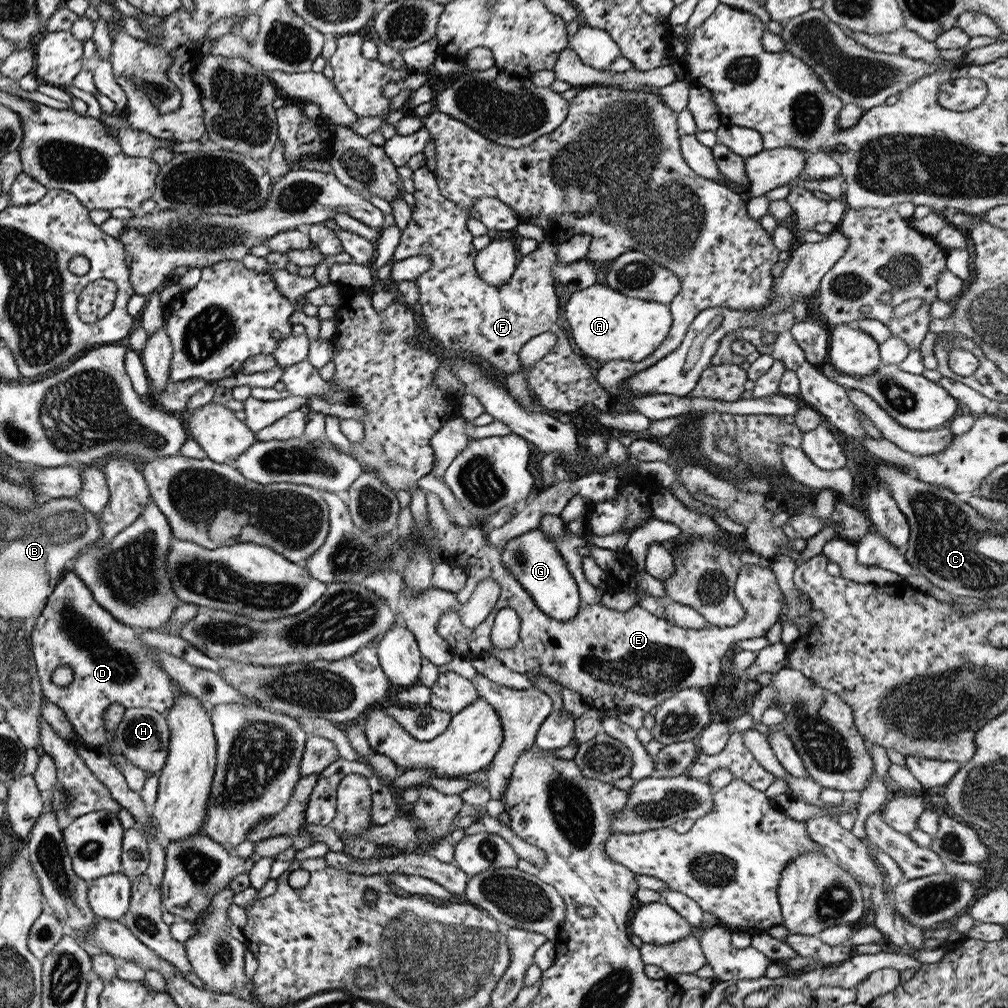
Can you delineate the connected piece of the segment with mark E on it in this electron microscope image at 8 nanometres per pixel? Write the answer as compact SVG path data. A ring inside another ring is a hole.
M427 492L425 495L425 504L426 504L426 517L431 524L431 536L435 538L434 544L440 548L440 554L442 555L442 560L446 561L447 564L454 564L459 569L467 574L467 580L465 580L465 584L463 584L463 588L458 592L455 592L457 602L463 604L467 601L467 598L470 596L470 593L473 591L475 584L482 580L483 578L491 578L497 582L497 585L500 589L499 599L496 600L496 604L494 608L491 610L491 613L484 619L484 622L481 622L475 629L467 629L461 625L461 621L458 620L458 616L456 614L456 610L447 610L441 614L441 617L437 620L435 624L435 631L437 635L441 637L446 643L447 646L451 649L451 652L456 656L457 654L463 654L465 656L469 656L472 660L474 659L484 659L484 658L496 658L497 662L501 662L501 666L508 667L509 670L517 671L517 674L524 674L527 675L529 679L537 679L538 675L541 674L540 678L547 678L551 680L551 682L559 683L561 687L567 688L572 692L577 692L579 696L581 696L587 703L588 707L594 707L597 710L601 710L604 712L607 711L621 711L623 709L631 708L631 706L637 706L643 710L643 712L648 712L651 710L653 706L657 706L661 704L664 700L669 699L674 693L677 693L679 690L686 690L687 688L699 688L700 690L709 690L710 686L713 686L715 681L717 681L717 676L719 676L721 670L721 657L728 654L731 650L734 650L734 643L737 640L745 640L746 638L761 638L761 636L765 636L765 632L771 627L771 625L775 624L778 620L779 611L781 609L781 603L786 598L782 595L782 593L778 590L776 586L776 581L772 576L772 573L768 570L768 568L761 569L760 566L757 565L743 565L742 568L739 570L735 585L734 585L734 595L737 598L737 602L740 602L740 606L746 611L745 617L733 627L728 628L716 628L707 626L703 631L695 631L695 630L686 630L681 629L677 626L672 626L667 623L662 618L657 618L653 614L650 614L647 610L637 606L627 610L626 612L616 612L613 610L609 610L609 608L604 608L601 604L593 604L593 605L585 605L581 602L579 613L567 623L559 623L553 621L549 616L541 613L541 610L536 608L536 605L533 602L533 599L529 597L529 594L517 583L517 580L505 569L505 565L501 563L500 555L502 552L502 547L495 547L492 546L486 539L486 535L482 532L482 530L476 526L467 526L467 528L463 526L459 526L454 522L450 522L447 519L447 512L443 509L443 505L441 505L441 501L439 497L434 493ZM503 608L509 608L516 613L516 616L519 618L520 621L520 628L519 633L517 633L517 641L513 642L513 645L509 646L509 649L495 649L493 645L489 642L490 630L489 627L493 623L495 614L502 610Z

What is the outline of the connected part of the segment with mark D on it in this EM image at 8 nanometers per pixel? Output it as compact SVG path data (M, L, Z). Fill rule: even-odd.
M64 570L62 572L60 580L47 597L41 613L35 620L30 640L42 698L57 706L66 716L71 723L76 744L96 748L111 740L111 735L103 723L103 712L107 710L109 704L119 704L125 709L147 707L165 715L180 694L181 689L178 683L155 663L151 647L141 643L137 632L139 630L120 624L113 616L102 610L93 600L85 584L72 571ZM61 665L67 665L73 670L72 684L57 688L49 682L49 676L57 666Z

